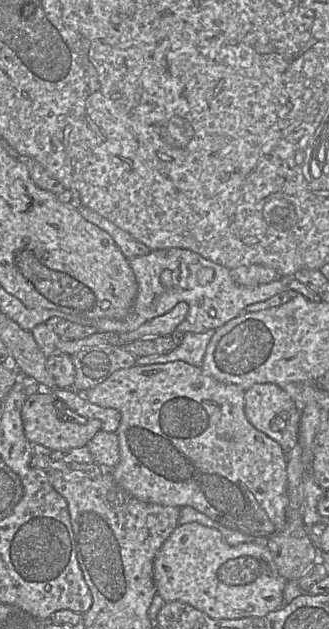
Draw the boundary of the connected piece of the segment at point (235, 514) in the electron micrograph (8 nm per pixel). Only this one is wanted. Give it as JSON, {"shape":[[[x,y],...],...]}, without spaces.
{"shape":[[[174,361],[147,366],[135,365],[117,370],[102,383],[79,393],[82,393],[89,402],[95,405],[118,409],[121,413],[121,421],[115,431],[119,441],[120,459],[119,463],[112,469],[113,477],[121,489],[146,503],[179,508],[193,507],[225,528],[245,535],[269,539],[279,534],[286,524],[286,508],[288,505],[287,458],[278,442],[257,430],[247,419],[244,410],[245,392],[246,390],[238,385],[214,379],[204,373],[201,367],[190,365],[184,361]]]}

